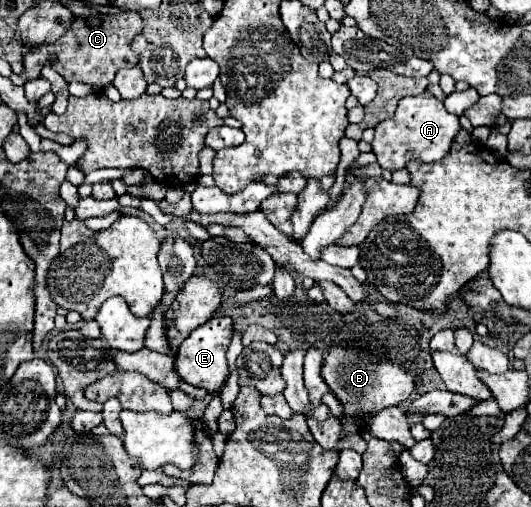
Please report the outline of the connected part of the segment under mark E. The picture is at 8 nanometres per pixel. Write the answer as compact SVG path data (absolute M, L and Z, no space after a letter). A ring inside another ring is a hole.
M213 317L211 321L207 321L205 325L197 327L185 341L181 341L179 345L179 353L175 357L175 367L177 373L183 381L187 381L189 385L195 387L203 387L209 393L215 393L223 387L229 369L227 369L227 359L225 359L225 351L229 347L229 339L233 333L233 323L231 317Z

